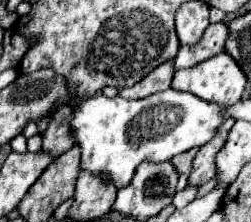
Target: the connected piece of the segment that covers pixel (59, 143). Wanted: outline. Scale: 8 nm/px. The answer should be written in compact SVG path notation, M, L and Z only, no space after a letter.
M73 105L61 107L53 115L47 131L43 133L43 149L53 153L55 157L59 157L61 153L65 153L75 145L73 135L69 135L69 119L73 119L73 111L75 111Z

